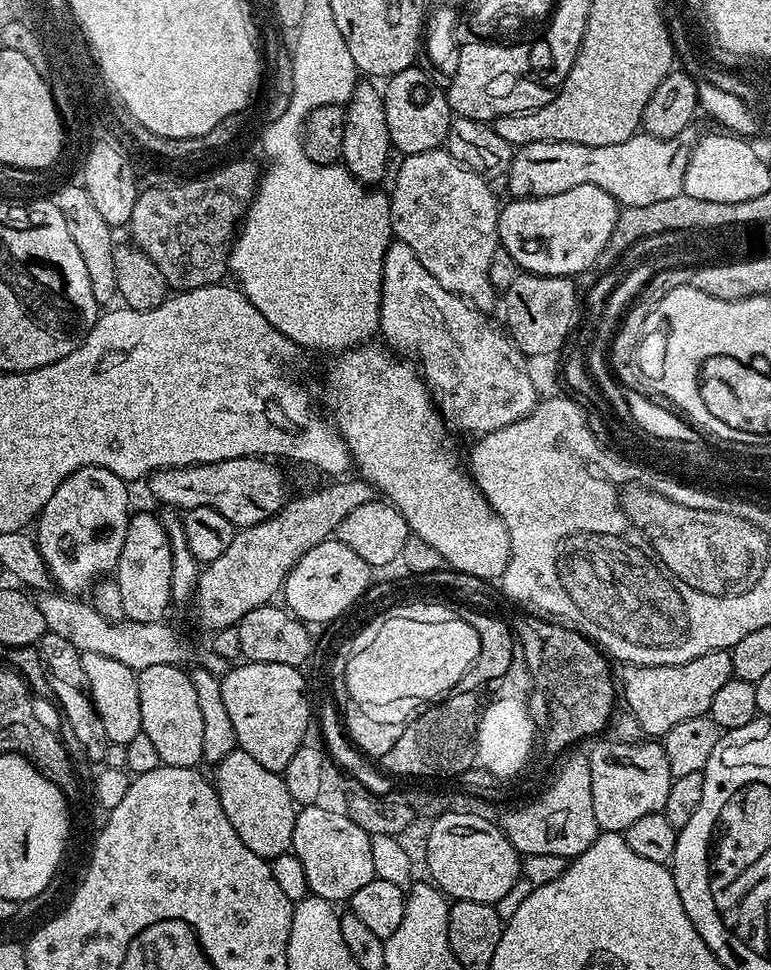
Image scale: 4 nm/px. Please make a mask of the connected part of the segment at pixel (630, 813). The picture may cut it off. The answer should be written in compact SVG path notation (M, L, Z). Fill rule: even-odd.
M600 738L593 744L596 745L592 752L587 753L590 794L594 794L594 818L601 832L622 834L637 818L663 812L674 779L663 743L645 738L639 744L623 744L611 738Z

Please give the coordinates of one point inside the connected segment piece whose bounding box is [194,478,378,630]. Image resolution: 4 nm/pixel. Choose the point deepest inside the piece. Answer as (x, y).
(251, 572)

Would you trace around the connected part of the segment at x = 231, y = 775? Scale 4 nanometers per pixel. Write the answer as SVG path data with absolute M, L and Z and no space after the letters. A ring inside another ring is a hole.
M239 750L226 754L226 758L215 765L214 772L216 793L220 795L222 810L226 810L230 826L234 826L238 838L246 842L246 847L269 862L289 851L294 838L298 805L290 798L283 775L266 770L266 766L250 758L250 754Z

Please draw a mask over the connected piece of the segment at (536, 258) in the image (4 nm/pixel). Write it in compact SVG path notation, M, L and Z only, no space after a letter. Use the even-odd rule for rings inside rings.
M574 186L574 190L562 194L512 198L507 202L498 218L499 247L506 249L521 270L539 276L579 277L604 240L610 242L610 234L614 234L618 205L598 186Z

